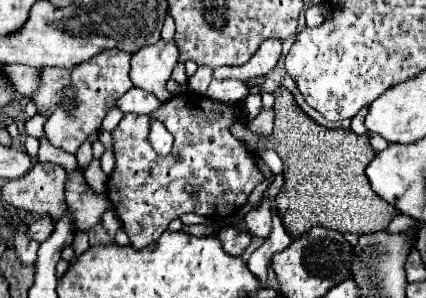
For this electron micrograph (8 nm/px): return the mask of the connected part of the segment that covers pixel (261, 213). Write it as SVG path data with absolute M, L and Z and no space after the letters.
M267 198L261 200L261 208L249 212L245 216L245 226L249 230L251 236L257 236L257 238L269 238L271 234L271 204Z

